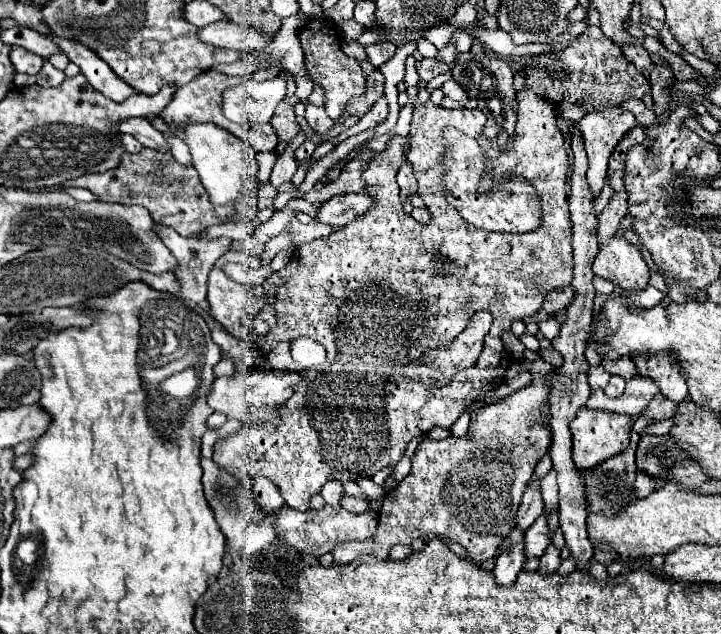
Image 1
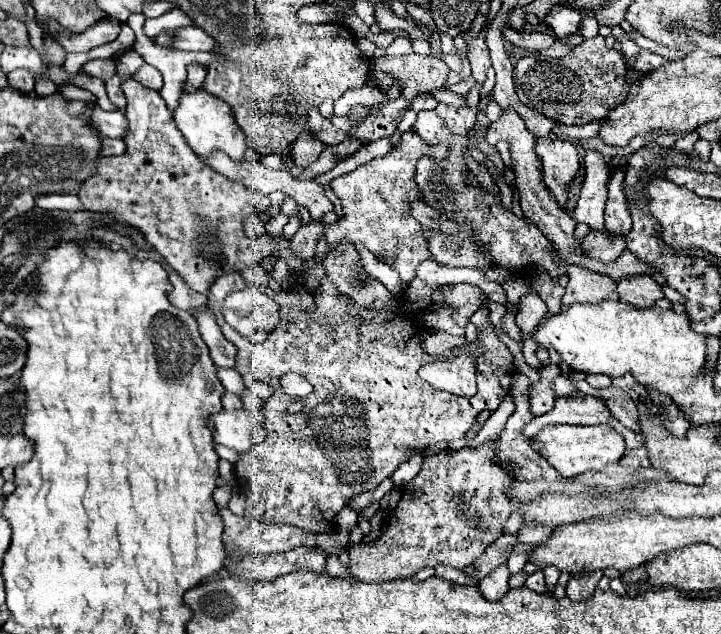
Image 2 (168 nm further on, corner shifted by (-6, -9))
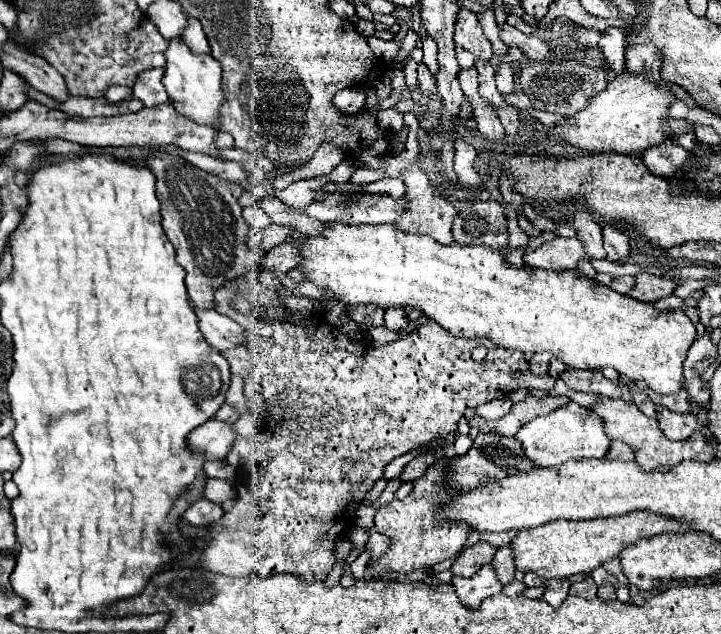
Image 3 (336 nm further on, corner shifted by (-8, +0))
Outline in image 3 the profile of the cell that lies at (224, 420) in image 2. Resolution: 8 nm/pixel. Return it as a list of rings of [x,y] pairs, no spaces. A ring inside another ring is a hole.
[[[210,419],[188,435],[188,445],[194,451],[204,451],[206,461],[220,461],[232,449],[236,441],[236,431],[232,423],[224,423],[218,419]]]

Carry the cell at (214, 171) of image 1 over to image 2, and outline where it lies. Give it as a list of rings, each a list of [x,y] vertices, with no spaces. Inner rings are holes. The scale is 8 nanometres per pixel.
[[[202,86],[196,88],[196,90],[186,90],[182,88],[182,94],[180,94],[180,100],[178,100],[178,108],[174,110],[174,122],[178,126],[178,130],[182,132],[182,136],[186,138],[188,146],[198,154],[198,156],[204,156],[204,154],[210,154],[214,150],[222,150],[226,152],[232,160],[242,160],[244,152],[248,150],[248,144],[246,144],[246,138],[244,138],[244,132],[242,128],[236,124],[234,116],[230,114],[230,106],[212,96],[210,92],[206,92]]]

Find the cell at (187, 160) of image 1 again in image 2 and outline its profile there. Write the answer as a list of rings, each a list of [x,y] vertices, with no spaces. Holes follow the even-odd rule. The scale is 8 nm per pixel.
[[[132,12],[128,18],[128,24],[136,32],[134,50],[144,58],[146,64],[150,64],[162,72],[164,86],[160,90],[160,96],[172,110],[174,104],[178,102],[182,82],[186,78],[186,66],[192,62],[200,62],[200,64],[208,66],[214,61],[224,61],[224,58],[210,52],[174,52],[172,48],[162,48],[162,46],[154,44],[148,36],[144,36],[144,32],[142,32],[144,20],[146,18],[142,12]]]

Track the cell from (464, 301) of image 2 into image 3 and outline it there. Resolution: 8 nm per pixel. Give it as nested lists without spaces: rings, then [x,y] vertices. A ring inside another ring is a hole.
[[[332,223],[322,237],[306,237],[298,231],[292,231],[290,237],[302,243],[302,259],[296,267],[302,269],[304,277],[348,305],[378,305],[382,309],[414,305],[456,337],[488,337],[500,347],[518,349],[522,353],[550,351],[572,369],[612,367],[622,377],[644,381],[662,395],[674,395],[684,387],[682,363],[696,339],[696,329],[682,309],[658,309],[650,303],[638,303],[628,295],[620,295],[610,287],[590,281],[578,271],[518,269],[504,263],[502,255],[490,247],[462,247],[458,243],[446,247],[426,235],[402,233],[392,225]]]

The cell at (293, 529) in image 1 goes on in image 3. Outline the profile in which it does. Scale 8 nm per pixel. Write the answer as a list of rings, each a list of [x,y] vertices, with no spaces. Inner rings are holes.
[[[200,499],[196,501],[192,507],[188,507],[188,511],[184,513],[184,519],[192,525],[198,527],[210,527],[216,521],[220,521],[224,517],[224,509],[208,499]]]

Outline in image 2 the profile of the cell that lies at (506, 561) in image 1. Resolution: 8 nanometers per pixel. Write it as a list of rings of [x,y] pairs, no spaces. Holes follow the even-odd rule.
[[[500,564],[496,570],[492,570],[488,576],[484,576],[478,582],[478,590],[488,602],[496,602],[508,592],[508,578],[510,578],[510,572],[506,564]]]

